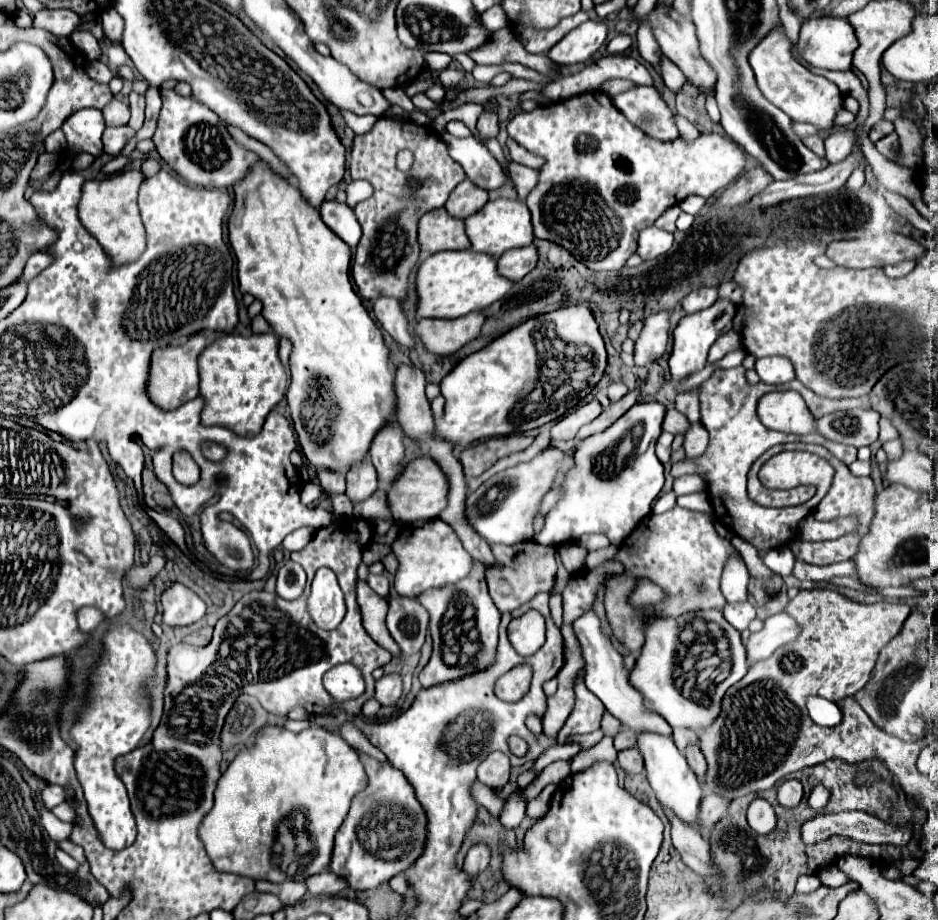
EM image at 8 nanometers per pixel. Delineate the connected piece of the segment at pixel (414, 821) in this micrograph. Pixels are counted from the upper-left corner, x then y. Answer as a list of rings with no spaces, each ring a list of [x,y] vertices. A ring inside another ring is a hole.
[[[360,753],[360,759],[370,783],[352,801],[350,813],[336,833],[330,863],[330,869],[348,879],[350,887],[356,891],[376,889],[380,883],[390,881],[394,875],[402,873],[404,867],[410,867],[424,849],[424,809],[420,809],[404,773],[396,771],[390,763],[378,763],[364,753]]]

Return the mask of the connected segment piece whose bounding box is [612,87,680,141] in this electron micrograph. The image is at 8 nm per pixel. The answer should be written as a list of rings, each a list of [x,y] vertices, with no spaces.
[[[632,87],[624,93],[614,95],[612,101],[628,121],[632,121],[650,137],[672,141],[680,135],[674,125],[672,111],[654,87]]]

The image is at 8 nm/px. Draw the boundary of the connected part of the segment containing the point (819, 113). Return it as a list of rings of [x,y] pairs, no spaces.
[[[782,25],[772,29],[748,55],[748,63],[756,75],[760,91],[766,95],[770,103],[780,107],[792,121],[812,123],[826,131],[832,129],[836,113],[842,109],[842,93],[840,89],[828,81],[826,77],[810,73],[804,65],[800,65],[792,57],[792,43]]]

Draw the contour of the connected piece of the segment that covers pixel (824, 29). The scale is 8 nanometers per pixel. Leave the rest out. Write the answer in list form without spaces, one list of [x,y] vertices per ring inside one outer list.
[[[814,17],[802,23],[798,53],[814,67],[846,71],[852,67],[852,55],[856,49],[858,49],[858,39],[854,35],[854,27],[846,17]]]

